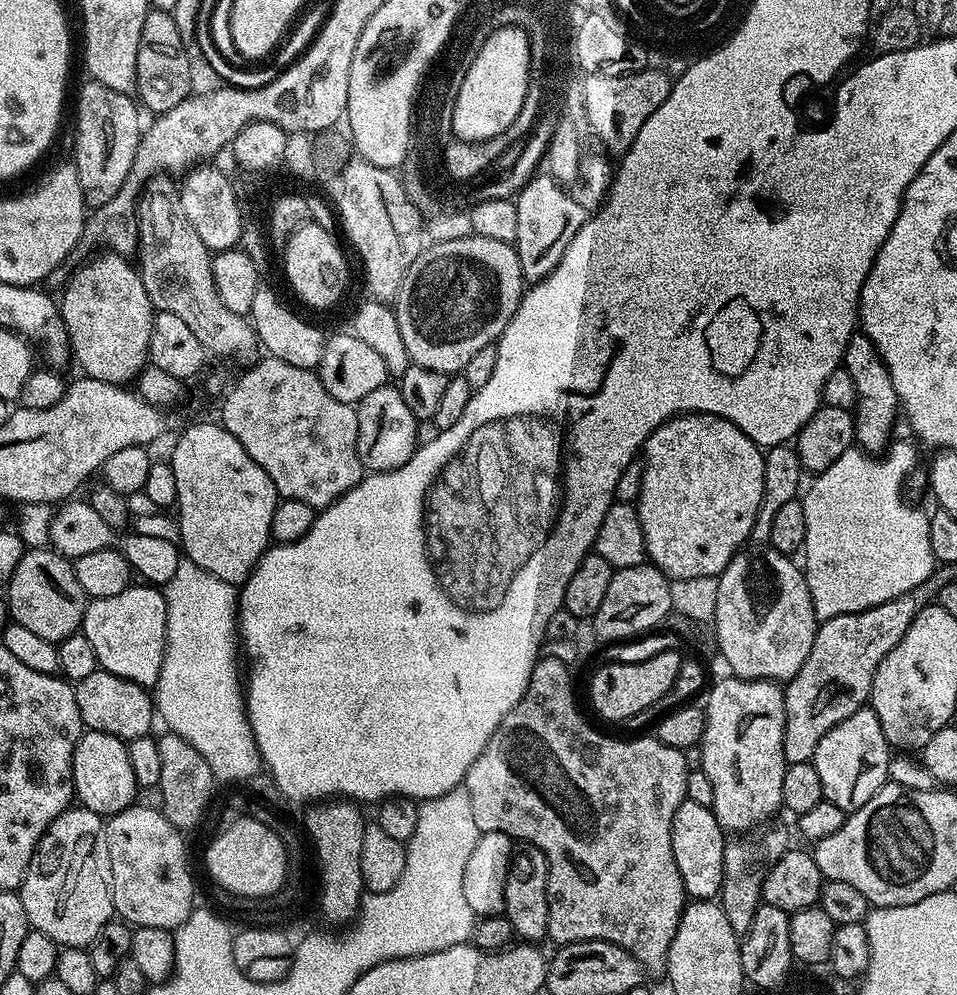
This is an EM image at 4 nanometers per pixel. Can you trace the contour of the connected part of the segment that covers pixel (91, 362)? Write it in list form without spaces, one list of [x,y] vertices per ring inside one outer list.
[[[107,254],[101,260],[92,260],[84,264],[72,276],[68,289],[64,292],[64,301],[58,304],[62,327],[68,333],[71,355],[80,363],[80,368],[89,380],[101,380],[107,384],[128,386],[139,377],[149,363],[148,347],[152,333],[154,309],[142,286],[142,278],[131,259],[120,254]]]

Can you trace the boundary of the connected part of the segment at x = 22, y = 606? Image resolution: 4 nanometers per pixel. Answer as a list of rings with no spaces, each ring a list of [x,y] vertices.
[[[51,547],[28,548],[22,562],[18,562],[18,570],[14,570],[10,578],[6,592],[9,617],[38,634],[38,638],[46,638],[46,642],[58,646],[81,631],[90,597],[82,590],[82,582],[78,582],[73,561]]]

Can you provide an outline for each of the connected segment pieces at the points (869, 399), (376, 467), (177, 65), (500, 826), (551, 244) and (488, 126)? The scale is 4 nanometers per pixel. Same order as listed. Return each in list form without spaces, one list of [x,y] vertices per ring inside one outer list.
[[[854,334],[848,339],[842,368],[853,379],[858,397],[854,409],[855,443],[869,454],[879,453],[881,450],[887,449],[893,439],[892,427],[896,424],[896,412],[898,416],[896,391],[892,385],[888,367],[884,364],[880,351],[874,346],[874,342],[869,336]]]
[[[386,383],[378,390],[370,390],[366,398],[355,405],[358,418],[358,458],[365,473],[389,472],[402,466],[417,450],[416,416],[402,399],[399,387]]]
[[[149,10],[142,26],[142,38],[138,42],[138,66],[136,67],[136,91],[139,103],[152,114],[174,110],[192,92],[190,80],[190,50],[184,44],[178,26],[174,26],[171,12]]]
[[[545,655],[537,659],[524,696],[512,708],[512,713],[501,722],[500,729],[492,735],[474,766],[470,766],[465,774],[463,787],[470,794],[470,806],[474,806],[474,822],[478,822],[480,833],[500,831],[511,836],[513,841],[527,842],[542,850],[548,860],[549,941],[553,940],[556,946],[563,946],[576,944],[580,940],[605,940],[622,946],[645,969],[663,969],[668,959],[670,942],[674,942],[674,934],[686,907],[682,874],[678,872],[678,862],[674,862],[672,819],[674,814],[678,814],[678,806],[682,806],[687,797],[686,782],[690,769],[681,749],[666,746],[655,735],[640,736],[637,740],[615,740],[614,737],[603,736],[598,729],[591,728],[576,705],[576,692],[572,689],[572,676],[568,673],[568,668],[569,665],[557,656]]]
[[[534,177],[515,197],[518,234],[514,247],[520,259],[525,281],[535,282],[551,274],[558,266],[558,262],[562,262],[566,246],[570,246],[574,234],[586,219],[585,210],[574,202],[573,193],[564,190],[565,185],[554,177]]]
[[[489,32],[488,48],[475,49],[472,65],[465,67],[453,102],[451,135],[460,142],[479,142],[502,134],[518,118],[526,98],[532,51],[524,48],[520,32]]]

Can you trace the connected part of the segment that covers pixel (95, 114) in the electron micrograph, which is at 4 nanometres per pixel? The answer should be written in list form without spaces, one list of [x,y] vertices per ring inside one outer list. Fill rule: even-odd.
[[[89,79],[87,83],[81,86],[76,96],[74,163],[78,170],[78,182],[82,182],[84,203],[95,210],[117,196],[128,181],[140,149],[142,123],[141,109],[129,93],[110,90],[110,86],[102,86],[94,79]]]

